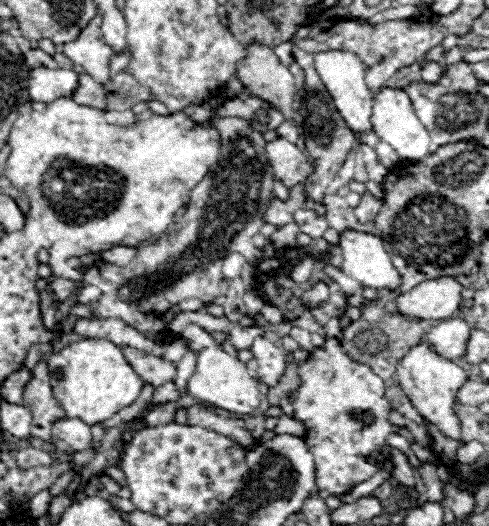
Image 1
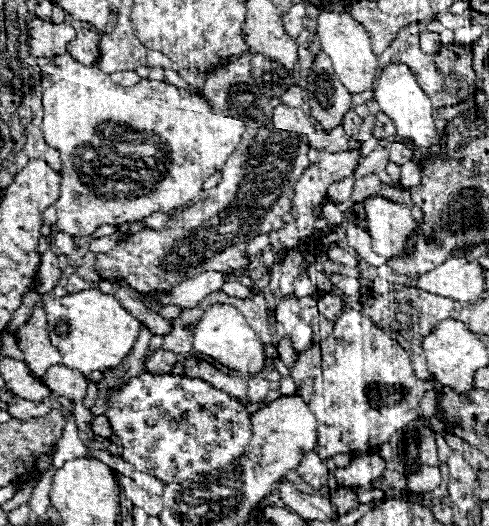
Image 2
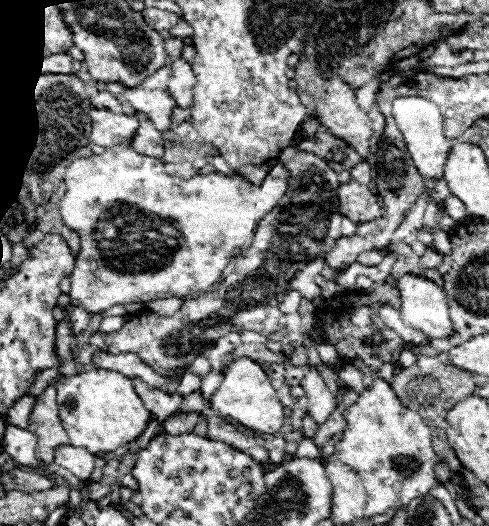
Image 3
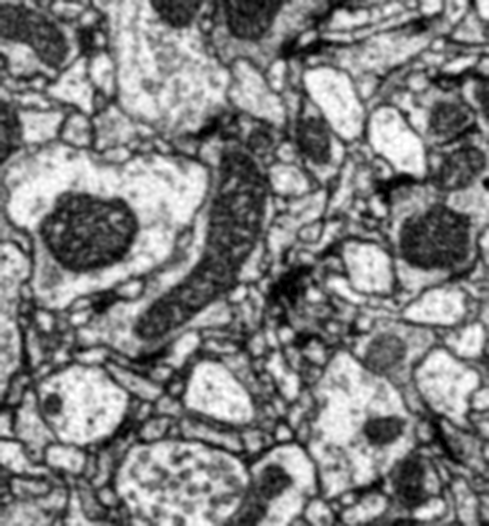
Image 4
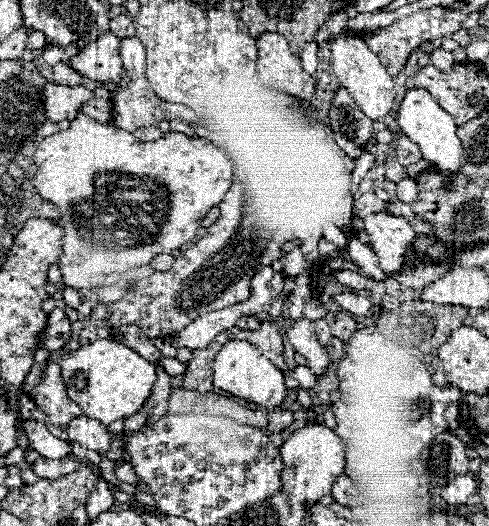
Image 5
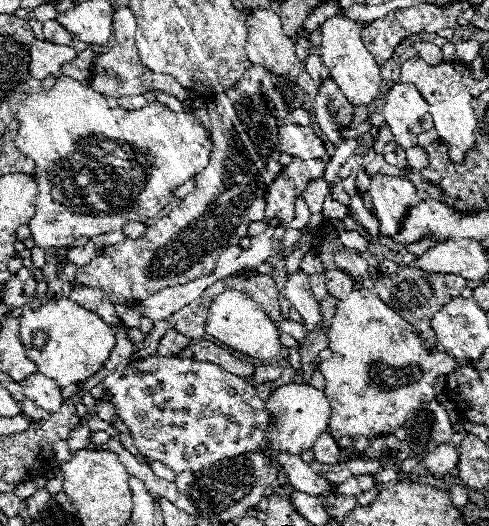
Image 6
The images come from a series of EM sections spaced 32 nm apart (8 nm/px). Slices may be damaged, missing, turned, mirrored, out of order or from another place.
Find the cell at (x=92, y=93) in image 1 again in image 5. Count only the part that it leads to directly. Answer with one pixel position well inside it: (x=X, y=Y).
(x=101, y=108)

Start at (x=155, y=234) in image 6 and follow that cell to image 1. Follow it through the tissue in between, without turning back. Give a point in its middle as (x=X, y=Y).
(x=226, y=208)

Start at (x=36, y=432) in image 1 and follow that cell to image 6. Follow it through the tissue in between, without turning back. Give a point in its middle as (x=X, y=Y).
(x=8, y=354)

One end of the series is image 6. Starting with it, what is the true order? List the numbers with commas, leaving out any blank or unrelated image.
6, 5, 2, 4, 3, 1

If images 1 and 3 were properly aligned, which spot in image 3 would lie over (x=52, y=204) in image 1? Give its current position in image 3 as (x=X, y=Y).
(x=103, y=249)

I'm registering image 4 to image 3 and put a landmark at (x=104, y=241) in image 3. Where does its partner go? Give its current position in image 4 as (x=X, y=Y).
(x=56, y=238)

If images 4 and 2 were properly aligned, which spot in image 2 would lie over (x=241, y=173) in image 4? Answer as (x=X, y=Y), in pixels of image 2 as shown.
(x=245, y=112)

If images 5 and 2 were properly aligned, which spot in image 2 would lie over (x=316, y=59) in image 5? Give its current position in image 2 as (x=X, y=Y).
(x=301, y=24)

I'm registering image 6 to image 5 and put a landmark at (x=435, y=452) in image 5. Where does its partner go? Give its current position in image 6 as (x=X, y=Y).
(x=420, y=420)

